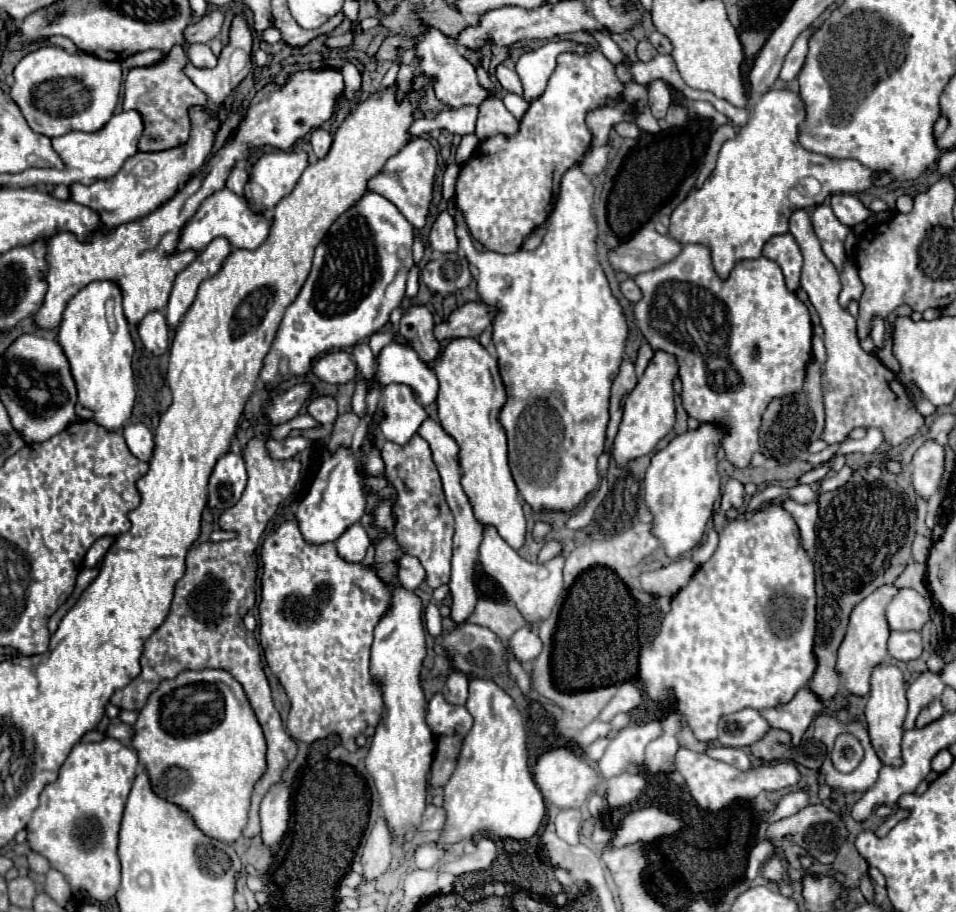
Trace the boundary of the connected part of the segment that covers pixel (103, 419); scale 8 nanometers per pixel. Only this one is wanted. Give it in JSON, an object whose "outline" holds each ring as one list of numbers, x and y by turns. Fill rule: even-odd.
{"outline":[[96,281,76,293,64,311,58,343,62,345,72,367,78,387,78,403,94,413,92,421,96,425,110,433,122,431,132,415,136,383,130,365,134,341,130,337,130,325,122,313,120,289,110,281]]}

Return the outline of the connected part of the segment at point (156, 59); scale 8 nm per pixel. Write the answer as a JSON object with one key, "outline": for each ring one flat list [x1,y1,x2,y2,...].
{"outline":[[142,51,142,53,136,53,128,59,122,61,122,67,124,69,132,69,132,67,152,67,152,65,158,65,166,55,162,51]]}

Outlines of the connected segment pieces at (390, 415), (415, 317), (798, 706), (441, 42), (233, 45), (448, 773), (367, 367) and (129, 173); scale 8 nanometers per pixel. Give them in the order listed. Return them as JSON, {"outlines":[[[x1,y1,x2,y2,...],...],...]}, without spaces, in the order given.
{"outlines":[[[396,383,384,387,382,411,384,419,380,421,380,431,388,441,398,445,406,445,428,419,428,413,416,401,412,389]],[[410,307,400,321,400,335,426,365,432,365,440,357,440,343,432,337,432,329,434,319,428,307]],[[800,689,794,699,786,705,778,705,774,709,764,709,760,711,762,717,770,723,774,729,788,731,794,739,793,745,800,745,804,731,810,727,816,715,820,715,824,709,824,703,808,689]],[[426,27,426,33,416,43,414,53,420,59,422,73,432,79,436,97,442,103,446,103,448,107,458,109,462,105,480,105,488,97,488,91,484,87,480,87,480,83,476,79,476,69,458,53,458,49,452,45,450,37,442,35,436,27]],[[238,15,232,21,232,29,230,29,230,41,228,45,222,49,222,55,218,57,218,65,214,69,196,69,192,63,188,63,184,67,184,73,190,77,190,81,202,89,208,95,208,101,212,107,222,107,226,103,226,99,232,95,232,91,242,83,242,79,250,73,252,69,252,31,246,25,246,19,242,15]],[[436,693,428,703,426,723,436,735,430,787,444,787,454,773,460,745,472,727,472,715,464,705,450,705,444,701,442,693]],[[358,343,354,347,352,355,354,355,354,361,358,365,360,377,364,377,364,381,370,381,374,377,374,355,372,355,368,343]],[[202,107,190,109,190,119,192,119,192,131,190,131,190,139,186,145,180,145,168,151,160,151,160,153,136,153,122,165,116,177,108,177,92,185,74,183,70,187,72,189,70,199,98,211,106,227,118,227,122,223,130,223,130,221,150,215,162,203,174,197,178,187,188,181,192,171,202,167,208,153,212,151,214,135,218,131,218,121,212,119,208,115,208,109,202,109]]]}

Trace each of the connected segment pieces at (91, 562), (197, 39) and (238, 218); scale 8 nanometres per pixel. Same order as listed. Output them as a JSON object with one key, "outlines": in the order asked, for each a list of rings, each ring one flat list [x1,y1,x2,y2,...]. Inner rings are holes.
{"outlines":[[[100,537,100,539,88,549,88,553,86,553,86,557,84,557,84,567,96,567,96,565,104,559,104,555,106,555,106,551,110,549,112,543,114,543,114,537]],[[218,9,210,11,200,21,186,27,184,31,186,41,188,43,210,43,214,37,218,37,222,23,224,23,224,13]],[[224,187,216,193,212,193,210,197,206,197,202,201,202,205,198,207,198,211,194,213,194,217,190,217,184,223,176,251,192,249,192,251,200,253,216,237,226,237,228,243,232,245,232,249,258,249,266,241,268,233,270,233,270,221,266,221,264,215,252,213,244,197,238,197,236,193,232,193,230,189]]]}

